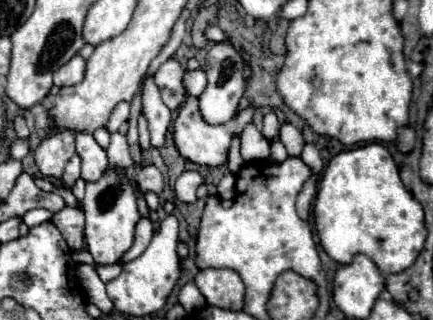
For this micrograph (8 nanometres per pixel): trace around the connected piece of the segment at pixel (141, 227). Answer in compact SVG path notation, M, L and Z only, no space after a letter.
M140 218L140 222L136 224L136 238L134 238L134 244L132 244L132 248L130 248L118 262L120 262L120 264L126 264L126 262L138 258L138 256L148 248L148 244L150 244L150 240L152 240L152 234L154 234L152 222L150 222L148 218Z

